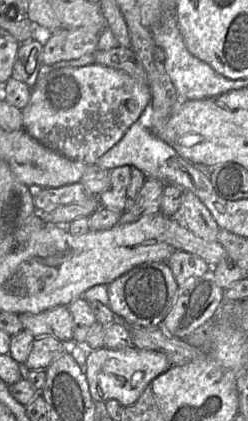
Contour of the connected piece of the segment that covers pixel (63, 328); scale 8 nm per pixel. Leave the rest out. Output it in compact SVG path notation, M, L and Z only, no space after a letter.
M58 306L38 314L17 314L23 329L32 335L42 337L51 335L65 344L74 343L73 318L67 306Z

